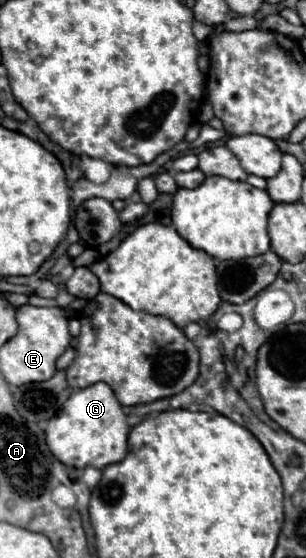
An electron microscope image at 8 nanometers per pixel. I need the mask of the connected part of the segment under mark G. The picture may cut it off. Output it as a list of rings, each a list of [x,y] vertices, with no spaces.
[[[97,382],[71,394],[61,412],[47,422],[45,440],[53,456],[71,468],[105,468],[121,462],[127,454],[129,426],[125,424],[125,412],[117,402],[113,390],[105,382]]]

